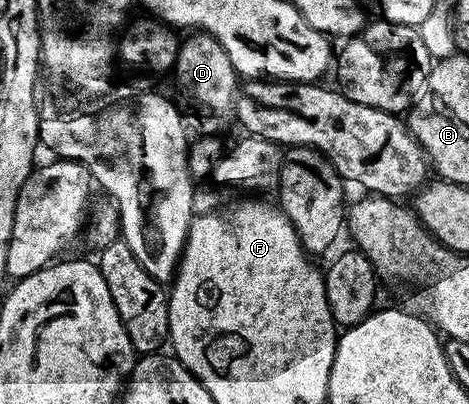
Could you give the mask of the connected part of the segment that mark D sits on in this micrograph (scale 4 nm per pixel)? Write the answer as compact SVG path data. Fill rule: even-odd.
M195 31L187 40L183 39L178 45L178 57L174 63L173 75L178 75L178 88L186 95L190 108L194 111L194 120L198 123L199 133L218 134L229 126L235 115L235 97L240 88L240 80L234 71L232 62L216 42L206 32Z

